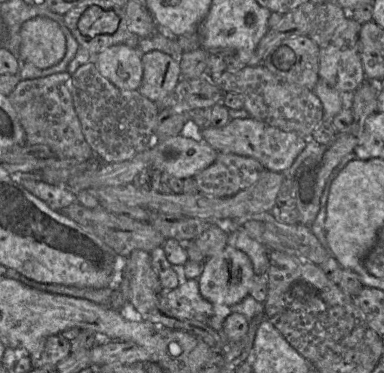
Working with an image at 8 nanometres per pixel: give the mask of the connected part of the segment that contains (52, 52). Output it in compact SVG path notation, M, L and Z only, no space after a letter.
M35 17L20 29L19 60L40 69L58 64L66 53L66 38L59 24L46 17Z

